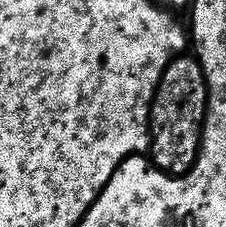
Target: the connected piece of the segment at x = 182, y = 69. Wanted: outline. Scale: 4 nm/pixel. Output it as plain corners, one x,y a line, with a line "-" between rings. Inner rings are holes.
176,56
164,67
159,84
149,103
146,130
149,134
148,155
160,169
172,169
182,158
193,156
199,146
199,123
203,120
203,107
207,96
204,73
199,60
193,56

